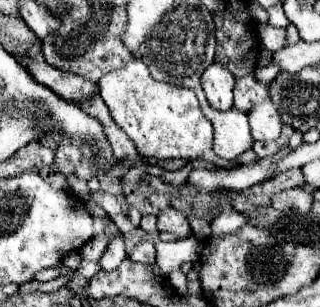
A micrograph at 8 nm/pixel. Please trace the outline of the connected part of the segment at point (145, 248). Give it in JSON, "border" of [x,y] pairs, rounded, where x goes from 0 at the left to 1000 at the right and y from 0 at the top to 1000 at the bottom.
{"border":[[[444,785],[444,792],[431,792],[431,798],[406,818],[400,837],[406,837],[413,850],[425,850],[425,857],[481,857],[481,844],[488,844],[481,792],[475,792],[475,785]]]}

